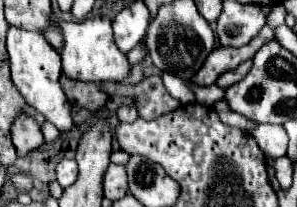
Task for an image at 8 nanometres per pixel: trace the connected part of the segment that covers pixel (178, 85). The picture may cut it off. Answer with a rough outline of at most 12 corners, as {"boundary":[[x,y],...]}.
{"boundary":[[163,74],[167,92],[181,104],[195,102],[189,84],[173,74]]}

